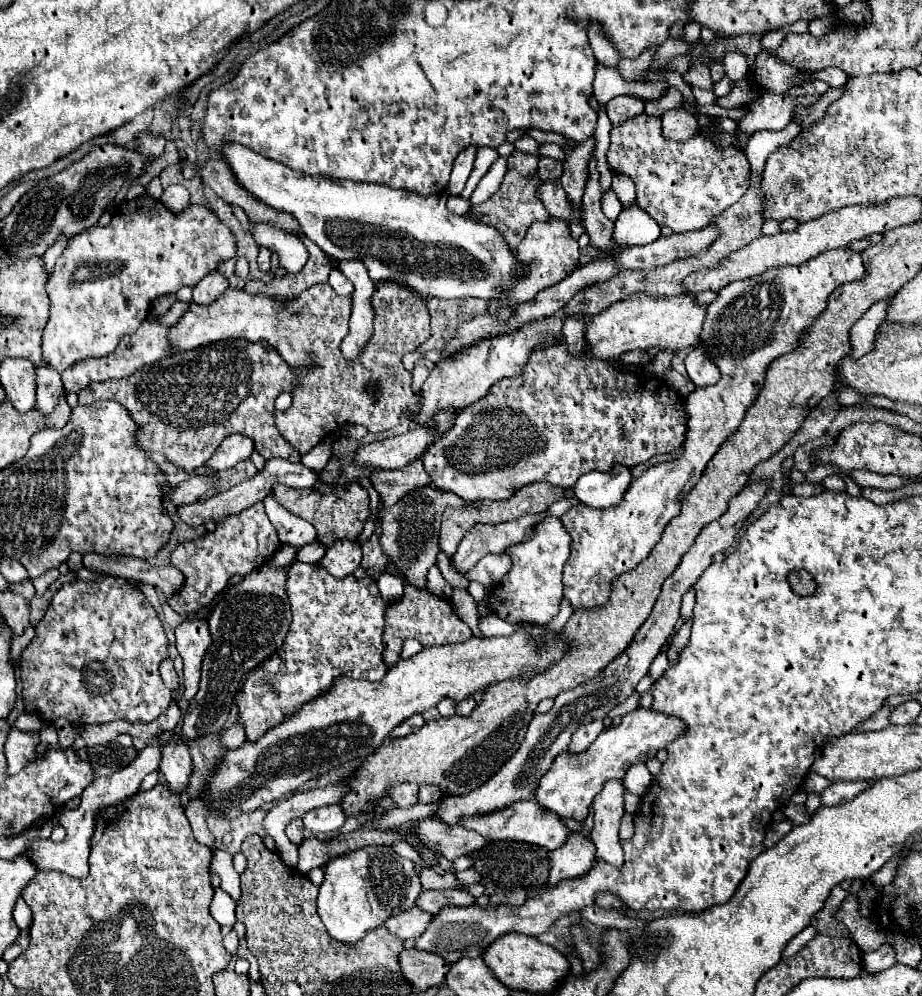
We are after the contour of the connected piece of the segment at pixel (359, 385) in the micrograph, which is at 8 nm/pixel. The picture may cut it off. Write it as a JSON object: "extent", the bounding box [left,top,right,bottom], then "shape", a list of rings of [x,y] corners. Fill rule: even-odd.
{"extent":[169,282,429,456],"shape":[[[383,282],[375,284],[373,308],[373,334],[355,360],[345,360],[341,354],[341,342],[349,332],[351,298],[337,296],[329,284],[315,284],[287,304],[279,304],[269,296],[249,296],[243,290],[225,290],[211,304],[191,302],[181,320],[169,330],[169,344],[173,352],[179,352],[231,338],[267,340],[297,376],[297,388],[291,392],[293,402],[285,412],[275,410],[275,426],[303,456],[345,424],[361,424],[379,434],[397,426],[403,410],[409,418],[417,414],[419,396],[411,392],[411,372],[405,370],[401,358],[429,338],[427,306],[405,286]],[[369,380],[381,382],[377,398],[367,392]]]}

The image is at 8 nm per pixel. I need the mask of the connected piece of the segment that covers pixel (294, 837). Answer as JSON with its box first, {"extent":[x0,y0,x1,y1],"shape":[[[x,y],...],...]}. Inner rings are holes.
{"extent":[287,818,305,846],"shape":[[[301,818],[293,820],[293,822],[289,822],[289,826],[287,826],[287,836],[289,836],[289,840],[295,844],[295,846],[299,846],[303,840],[303,832],[305,828]]]}

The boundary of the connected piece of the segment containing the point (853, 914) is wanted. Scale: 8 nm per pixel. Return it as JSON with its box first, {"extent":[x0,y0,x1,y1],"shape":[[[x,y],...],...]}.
{"extent":[837,879,885,952],"shape":[[[855,879],[852,881],[852,893],[845,898],[841,910],[837,912],[839,920],[847,926],[847,930],[851,932],[853,940],[859,944],[859,948],[863,952],[869,952],[869,950],[875,950],[879,946],[883,946],[883,940],[885,940],[885,932],[871,924],[869,920],[861,918],[857,914],[857,908],[859,908],[859,900],[857,899],[857,893],[862,887],[862,880]]]}

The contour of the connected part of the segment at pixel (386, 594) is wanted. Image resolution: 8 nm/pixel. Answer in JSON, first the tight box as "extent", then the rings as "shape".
{"extent":[377,572,403,604],"shape":[[[383,572],[379,578],[377,578],[377,584],[379,584],[379,592],[381,592],[381,598],[391,604],[395,600],[399,600],[403,596],[403,580],[389,574],[389,572]]]}

